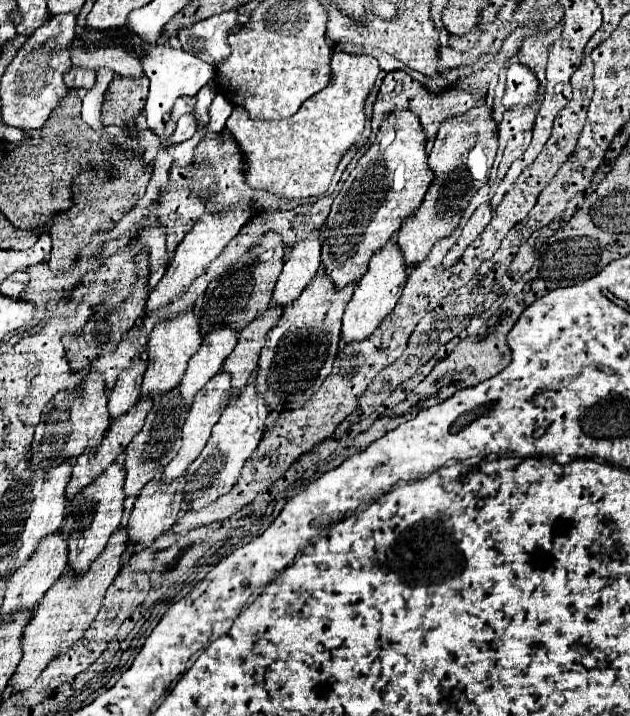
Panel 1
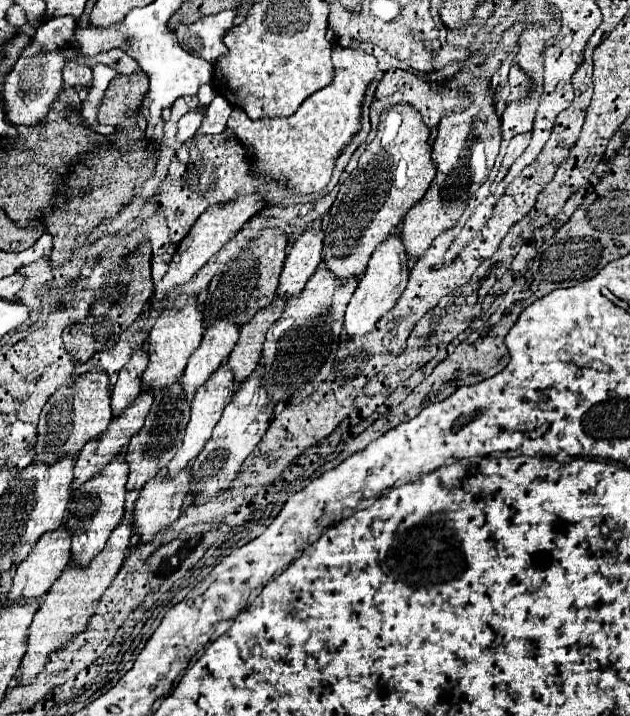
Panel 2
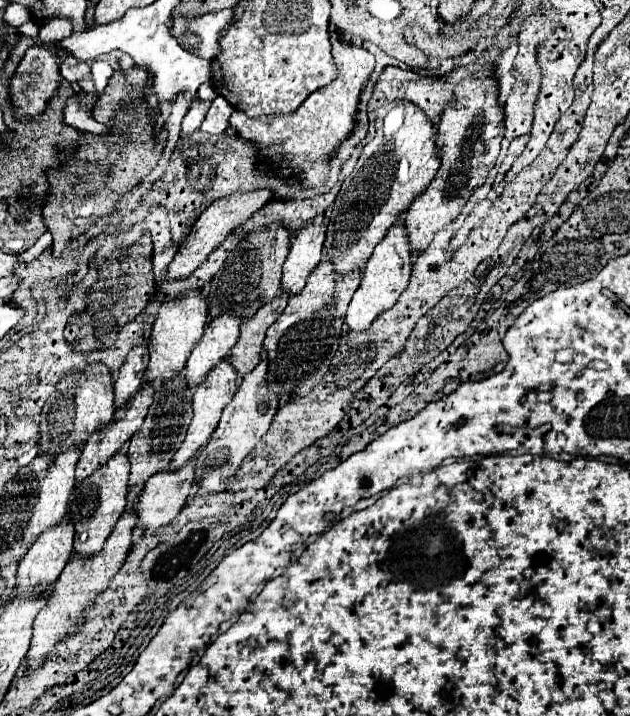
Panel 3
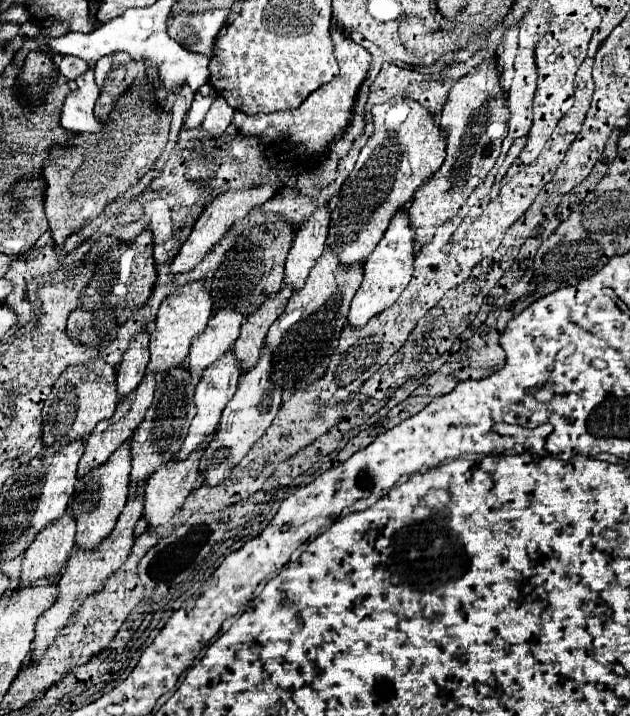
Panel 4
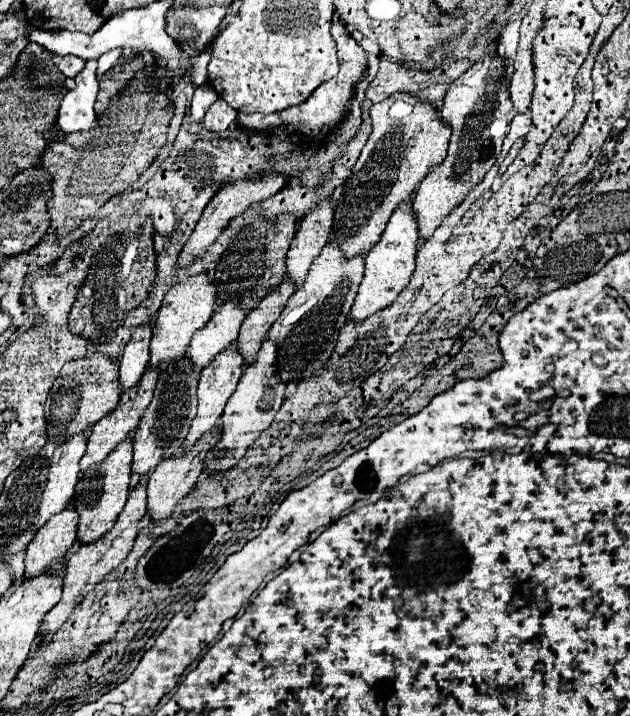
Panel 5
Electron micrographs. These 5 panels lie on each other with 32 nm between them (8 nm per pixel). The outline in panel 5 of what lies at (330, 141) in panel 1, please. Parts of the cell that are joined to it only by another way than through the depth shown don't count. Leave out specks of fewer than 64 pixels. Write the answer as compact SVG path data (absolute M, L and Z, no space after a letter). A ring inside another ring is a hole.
M336 16L332 22L332 36L338 44L338 56L340 56L340 72L334 78L320 84L320 88L316 88L316 92L312 92L312 96L296 108L288 108L284 112L276 112L276 114L268 114L268 116L264 116L264 114L252 114L252 116L238 114L238 124L246 130L258 130L258 132L266 132L266 134L274 134L274 132L290 126L294 132L302 134L302 138L306 142L322 142L338 126L338 122L346 116L354 86L360 80L360 74L366 70L364 50L356 44L356 40L348 34L344 22L340 22Z

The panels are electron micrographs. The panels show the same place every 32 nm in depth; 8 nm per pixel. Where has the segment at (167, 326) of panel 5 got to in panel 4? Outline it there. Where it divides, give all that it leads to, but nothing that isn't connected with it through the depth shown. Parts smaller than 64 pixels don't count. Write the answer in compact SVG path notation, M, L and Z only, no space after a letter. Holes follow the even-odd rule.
M204 280L188 282L186 286L180 286L172 294L168 294L162 300L162 306L156 316L154 332L150 336L148 372L164 374L168 372L168 368L176 368L176 364L184 362L192 340L206 328L210 316L212 316L212 296L210 296L210 288L204 286Z

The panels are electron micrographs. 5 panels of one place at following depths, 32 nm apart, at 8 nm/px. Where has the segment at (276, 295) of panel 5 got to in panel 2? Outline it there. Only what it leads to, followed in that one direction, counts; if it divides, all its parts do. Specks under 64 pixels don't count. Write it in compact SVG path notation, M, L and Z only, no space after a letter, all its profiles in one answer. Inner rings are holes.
M276 298L270 306L262 308L250 322L240 326L240 338L232 354L228 356L228 366L234 372L236 384L242 384L242 380L246 380L258 366L266 330L280 318L284 306L286 306L286 300Z

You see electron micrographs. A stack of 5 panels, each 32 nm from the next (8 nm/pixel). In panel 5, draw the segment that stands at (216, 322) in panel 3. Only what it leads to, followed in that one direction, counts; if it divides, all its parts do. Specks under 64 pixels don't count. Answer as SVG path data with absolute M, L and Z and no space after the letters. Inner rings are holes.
M226 302L214 310L212 318L196 332L188 346L188 356L198 374L204 366L208 366L208 360L212 360L216 352L224 350L238 338L238 330L244 318L246 312L238 302Z

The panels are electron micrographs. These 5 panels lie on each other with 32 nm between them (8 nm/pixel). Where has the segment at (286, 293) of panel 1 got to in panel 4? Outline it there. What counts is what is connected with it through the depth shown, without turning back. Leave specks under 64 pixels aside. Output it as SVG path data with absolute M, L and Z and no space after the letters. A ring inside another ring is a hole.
M322 206L296 230L286 258L284 284L292 286L294 290L300 290L304 286L312 262L320 258L320 252L326 246L328 228L330 228L330 210L328 206Z

